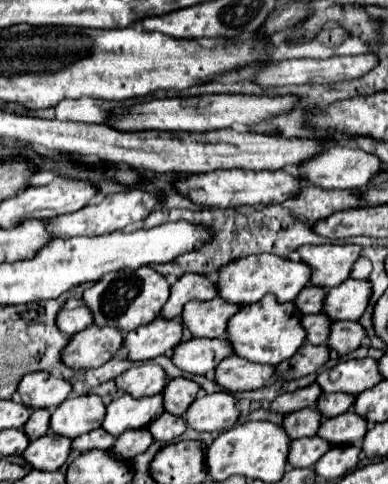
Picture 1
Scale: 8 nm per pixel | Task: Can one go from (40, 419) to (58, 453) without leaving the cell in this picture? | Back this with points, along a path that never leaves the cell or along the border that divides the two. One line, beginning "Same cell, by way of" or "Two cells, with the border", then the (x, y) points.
Two cells, with the border (31, 440), (39, 439), (40, 437), (43, 437), (44, 435), (47, 435), (49, 432), (51, 432)

